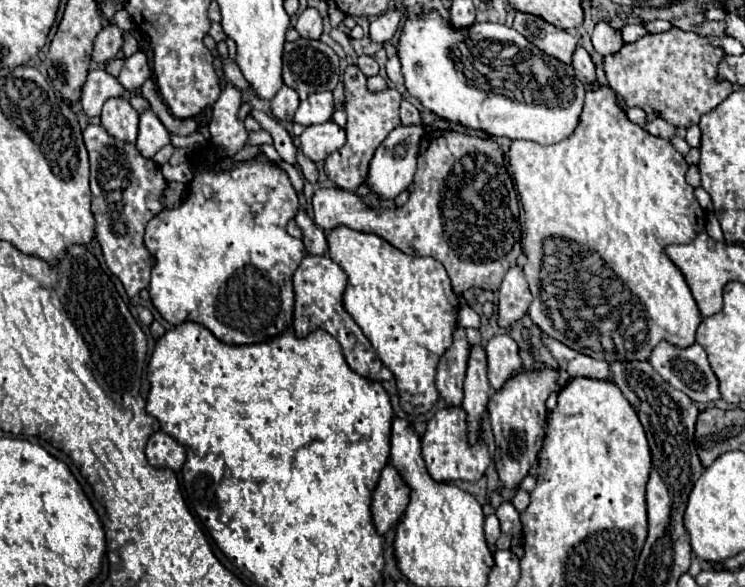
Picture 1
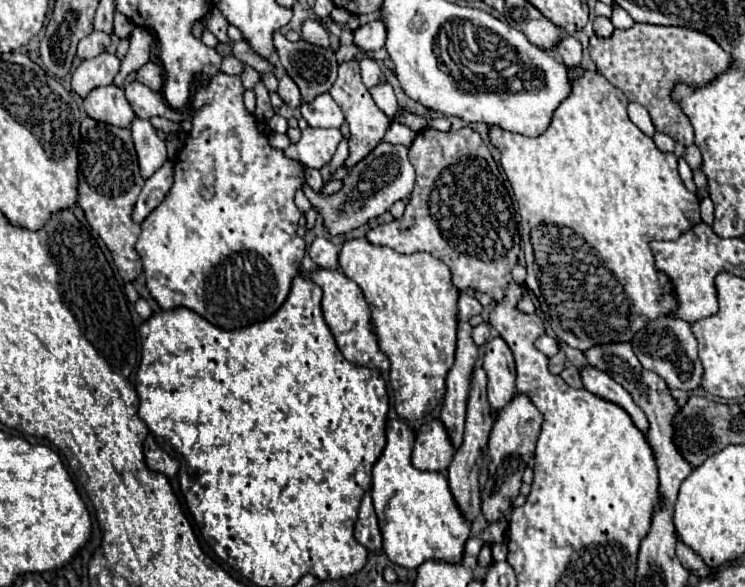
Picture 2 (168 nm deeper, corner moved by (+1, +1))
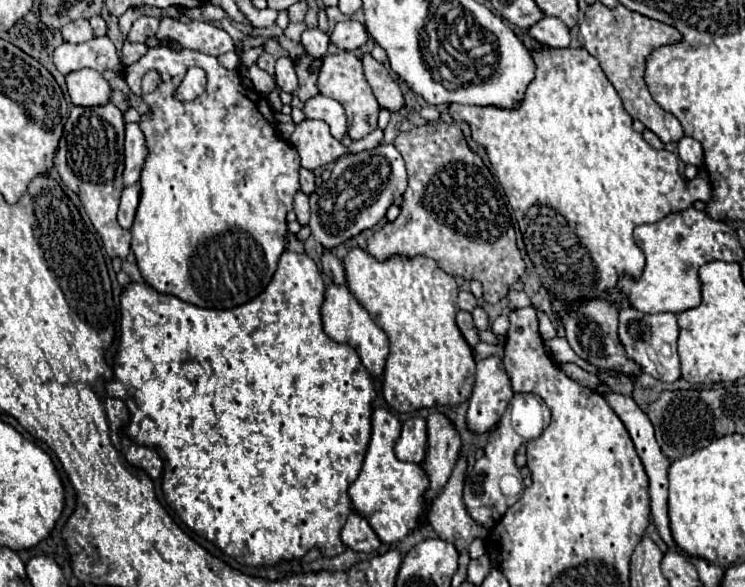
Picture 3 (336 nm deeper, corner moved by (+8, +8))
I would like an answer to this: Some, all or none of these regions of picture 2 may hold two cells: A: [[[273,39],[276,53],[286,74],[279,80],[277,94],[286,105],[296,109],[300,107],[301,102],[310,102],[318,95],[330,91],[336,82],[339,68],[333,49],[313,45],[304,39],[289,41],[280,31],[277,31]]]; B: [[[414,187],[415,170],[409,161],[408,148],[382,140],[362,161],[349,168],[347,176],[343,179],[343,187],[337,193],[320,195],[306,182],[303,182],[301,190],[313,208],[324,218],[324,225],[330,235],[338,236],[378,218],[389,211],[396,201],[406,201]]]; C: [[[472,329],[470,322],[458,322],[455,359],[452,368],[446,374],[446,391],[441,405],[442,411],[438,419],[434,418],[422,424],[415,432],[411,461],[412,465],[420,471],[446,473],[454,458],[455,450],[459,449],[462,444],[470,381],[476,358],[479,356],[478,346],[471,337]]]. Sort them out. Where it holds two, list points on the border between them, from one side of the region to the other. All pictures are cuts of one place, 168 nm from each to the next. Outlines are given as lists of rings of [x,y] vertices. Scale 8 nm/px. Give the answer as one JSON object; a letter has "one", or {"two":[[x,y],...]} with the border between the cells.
{"A":{"two":[[287,74],[297,87],[301,101]]},"B":"one","C":{"two":[[439,417],[448,433],[455,449]]}}

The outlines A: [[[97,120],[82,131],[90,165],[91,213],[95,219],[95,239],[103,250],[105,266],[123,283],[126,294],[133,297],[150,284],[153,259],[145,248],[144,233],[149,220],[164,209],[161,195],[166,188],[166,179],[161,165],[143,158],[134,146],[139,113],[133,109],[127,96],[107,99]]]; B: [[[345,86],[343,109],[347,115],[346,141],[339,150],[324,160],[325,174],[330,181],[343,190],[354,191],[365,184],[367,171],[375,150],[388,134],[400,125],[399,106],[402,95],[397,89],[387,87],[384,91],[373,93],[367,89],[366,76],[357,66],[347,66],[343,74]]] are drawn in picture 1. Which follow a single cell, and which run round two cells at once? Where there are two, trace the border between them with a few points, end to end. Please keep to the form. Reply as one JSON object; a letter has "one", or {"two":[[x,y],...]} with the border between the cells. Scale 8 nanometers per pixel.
{"A":{"two":[[98,121],[110,135],[133,143]]},"B":"one"}

